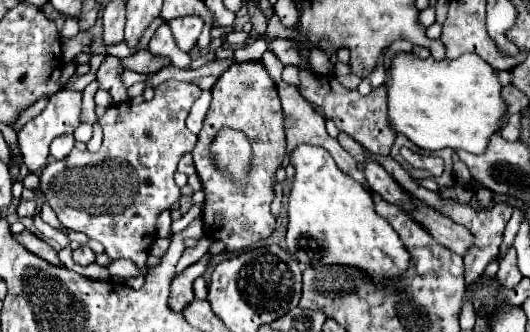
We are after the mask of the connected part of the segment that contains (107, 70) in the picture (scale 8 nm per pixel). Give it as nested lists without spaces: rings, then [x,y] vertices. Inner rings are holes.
[[[106,56],[106,64],[100,66],[96,78],[100,80],[100,88],[108,90],[114,98],[116,104],[120,102],[126,102],[128,96],[126,96],[126,86],[122,82],[122,72],[124,72],[124,66],[120,62],[120,58],[114,58],[114,56]]]

